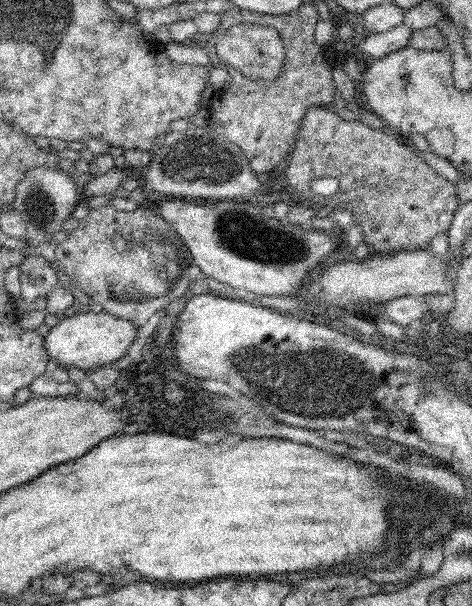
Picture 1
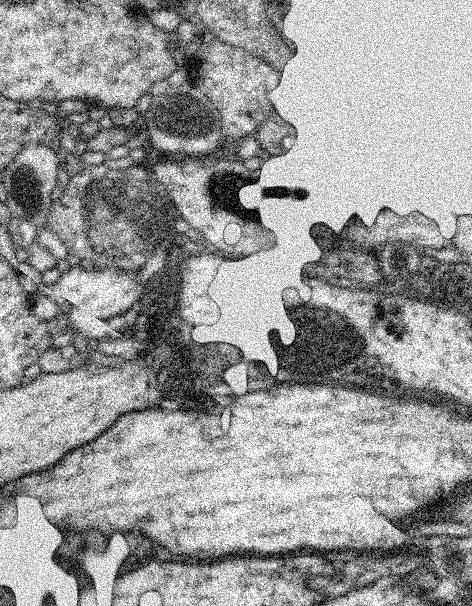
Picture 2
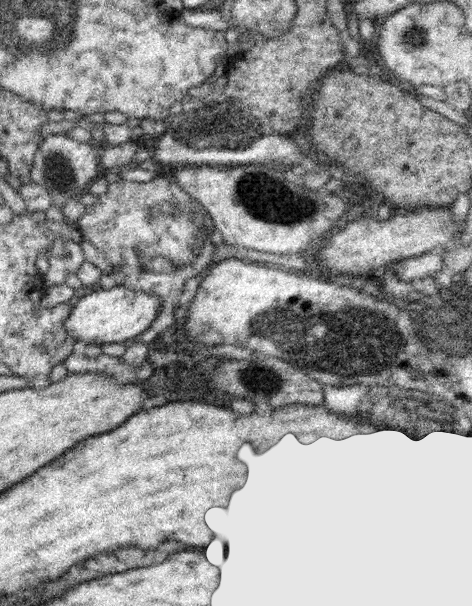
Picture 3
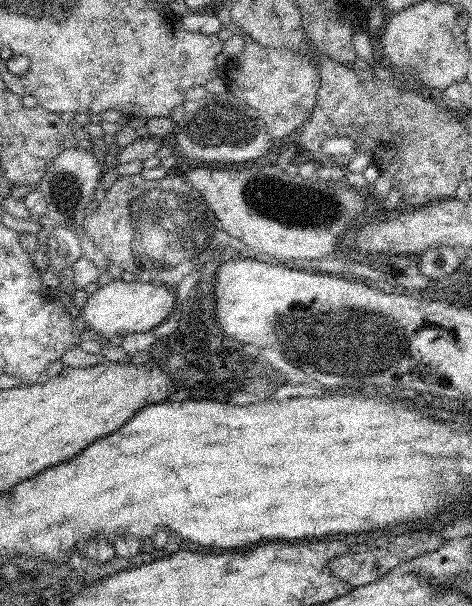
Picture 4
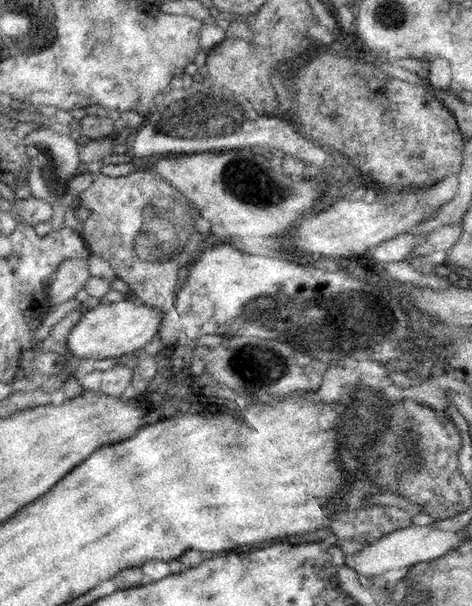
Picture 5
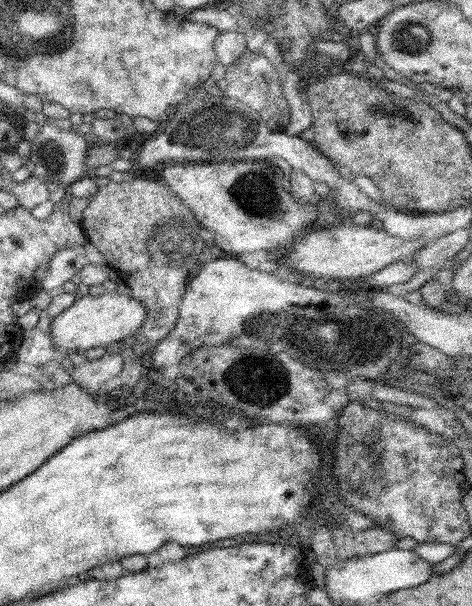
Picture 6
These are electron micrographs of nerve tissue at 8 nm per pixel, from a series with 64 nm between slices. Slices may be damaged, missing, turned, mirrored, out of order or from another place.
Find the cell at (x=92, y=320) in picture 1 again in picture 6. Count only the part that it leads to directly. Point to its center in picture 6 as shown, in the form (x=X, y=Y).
(x=95, y=321)

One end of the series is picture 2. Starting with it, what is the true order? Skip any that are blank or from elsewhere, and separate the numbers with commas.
2, 4, 1, 3, 5, 6

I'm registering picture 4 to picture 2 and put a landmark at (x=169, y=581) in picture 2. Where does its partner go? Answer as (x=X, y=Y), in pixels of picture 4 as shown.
(x=198, y=571)

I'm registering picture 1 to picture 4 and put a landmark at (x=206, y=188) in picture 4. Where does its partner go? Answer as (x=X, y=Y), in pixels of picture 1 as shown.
(x=183, y=221)

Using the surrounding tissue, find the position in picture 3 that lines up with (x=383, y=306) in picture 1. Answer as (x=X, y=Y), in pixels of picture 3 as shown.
(x=411, y=261)

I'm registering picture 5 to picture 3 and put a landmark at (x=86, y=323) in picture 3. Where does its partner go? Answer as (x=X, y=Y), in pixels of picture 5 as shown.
(x=95, y=336)

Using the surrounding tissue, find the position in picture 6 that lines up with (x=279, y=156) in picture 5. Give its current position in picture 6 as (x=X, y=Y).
(x=292, y=172)

